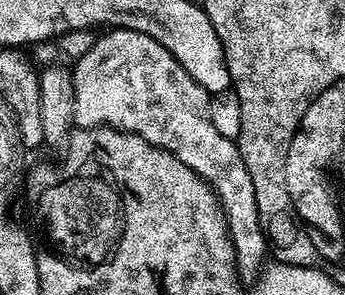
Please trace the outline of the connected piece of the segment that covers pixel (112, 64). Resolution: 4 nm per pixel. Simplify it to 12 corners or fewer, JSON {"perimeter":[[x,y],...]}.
{"perimeter":[[138,31],[72,64],[73,122],[170,151],[209,182],[242,276],[267,244],[211,96]]}

